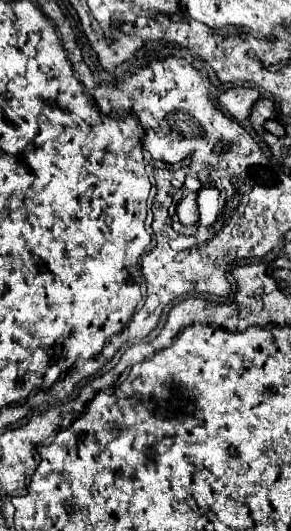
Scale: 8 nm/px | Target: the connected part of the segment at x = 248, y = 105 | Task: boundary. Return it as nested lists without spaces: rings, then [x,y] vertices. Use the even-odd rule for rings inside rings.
[[[233,87],[219,95],[219,103],[239,121],[249,119],[253,105],[261,99],[261,93],[253,87]]]

